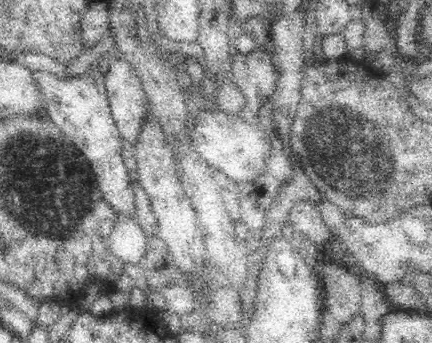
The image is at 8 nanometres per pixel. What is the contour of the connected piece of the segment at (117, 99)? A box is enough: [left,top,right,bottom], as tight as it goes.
[105,62,147,148]

